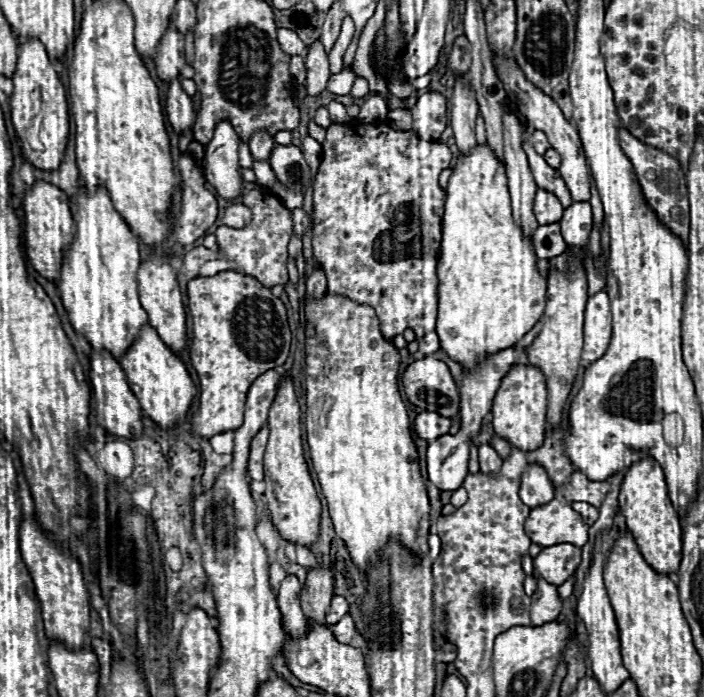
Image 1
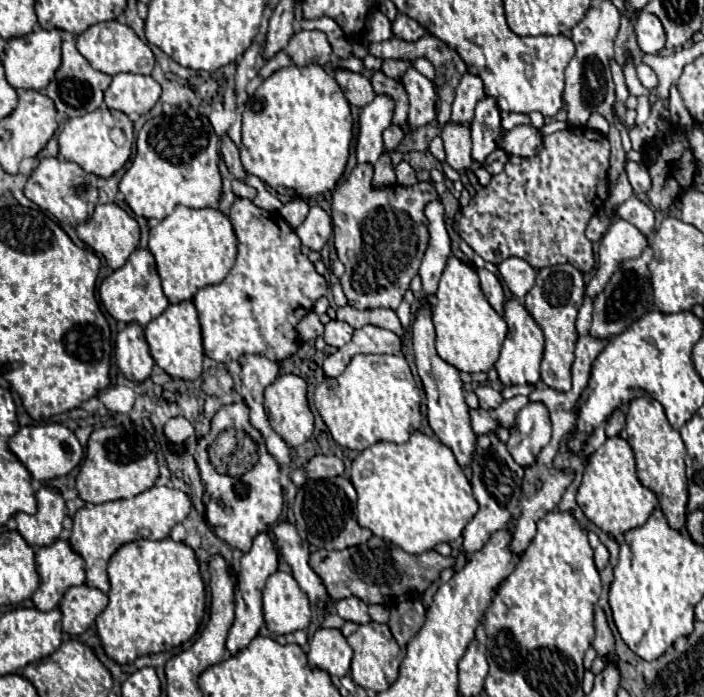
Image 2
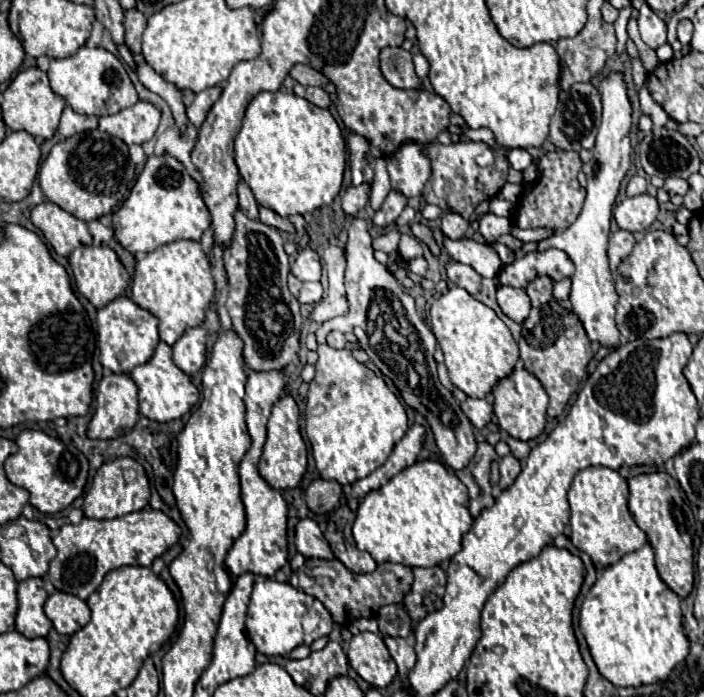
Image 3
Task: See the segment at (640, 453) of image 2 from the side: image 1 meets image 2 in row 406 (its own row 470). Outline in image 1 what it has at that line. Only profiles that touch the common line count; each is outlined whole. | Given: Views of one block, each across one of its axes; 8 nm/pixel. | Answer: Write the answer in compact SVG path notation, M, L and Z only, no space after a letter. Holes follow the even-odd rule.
M642 458L634 462L624 474L622 490L620 490L620 508L626 516L626 526L634 534L634 540L644 556L644 560L658 574L674 574L678 572L682 558L682 528L680 518L668 498L668 486L664 480L664 472L654 458Z

